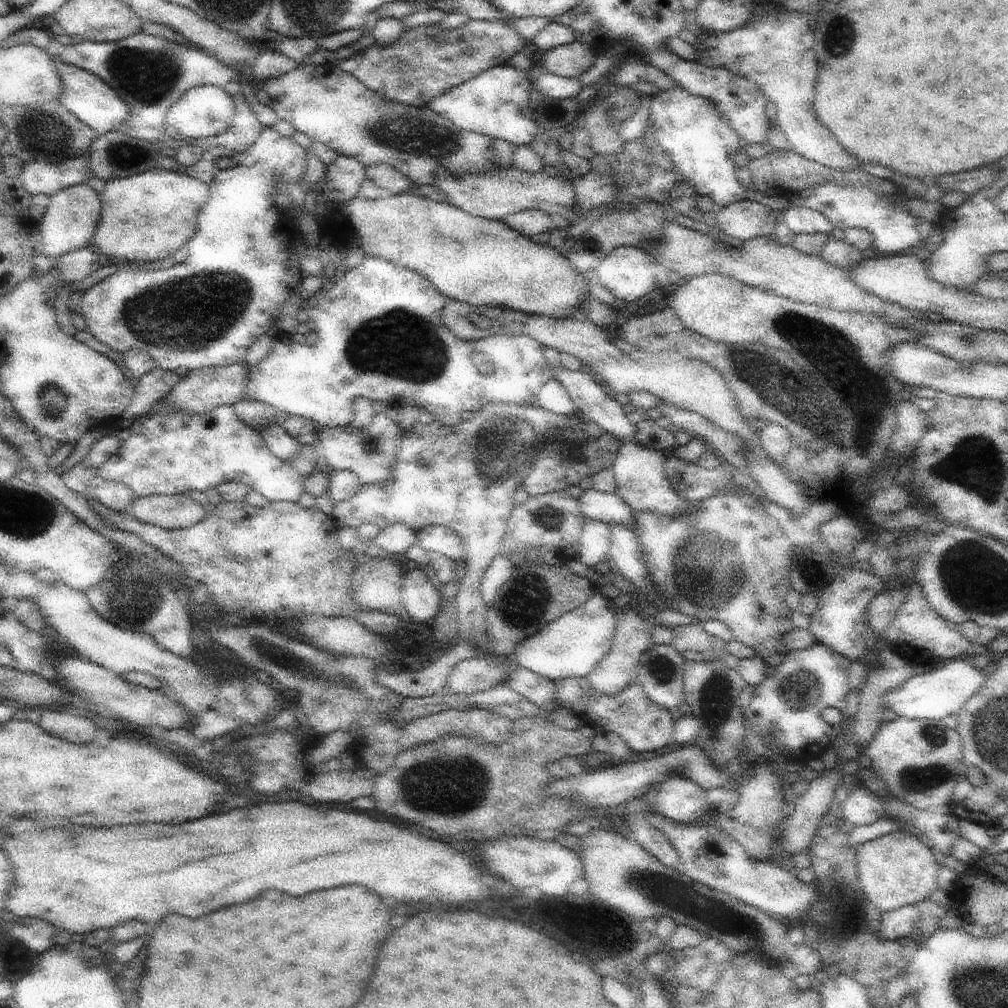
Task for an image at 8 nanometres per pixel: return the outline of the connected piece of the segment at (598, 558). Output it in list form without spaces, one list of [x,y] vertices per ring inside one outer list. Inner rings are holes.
[[[586,519],[579,536],[577,560],[590,568],[611,558],[609,526],[598,519]]]

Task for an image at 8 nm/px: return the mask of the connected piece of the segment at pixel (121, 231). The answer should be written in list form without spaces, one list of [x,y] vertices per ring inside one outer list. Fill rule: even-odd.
[[[160,166],[124,179],[110,179],[101,194],[101,217],[91,247],[97,253],[134,262],[173,257],[198,232],[198,215],[210,193],[203,180]]]

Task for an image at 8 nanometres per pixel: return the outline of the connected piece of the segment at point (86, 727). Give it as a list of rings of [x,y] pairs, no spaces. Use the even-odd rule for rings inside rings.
[[[45,710],[46,712],[42,712],[42,720],[39,721],[40,726],[48,734],[54,734],[68,742],[90,744],[90,742],[94,742],[94,738],[100,738],[103,731],[106,732],[105,729],[97,727],[94,721],[88,717],[65,711]]]

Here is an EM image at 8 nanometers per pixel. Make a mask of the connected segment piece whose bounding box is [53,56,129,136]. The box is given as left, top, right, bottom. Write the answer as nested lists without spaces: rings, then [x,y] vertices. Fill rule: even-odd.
[[[58,56],[53,57],[53,61],[63,84],[59,101],[97,135],[116,130],[129,117],[129,106],[101,78],[79,66],[64,62]]]

